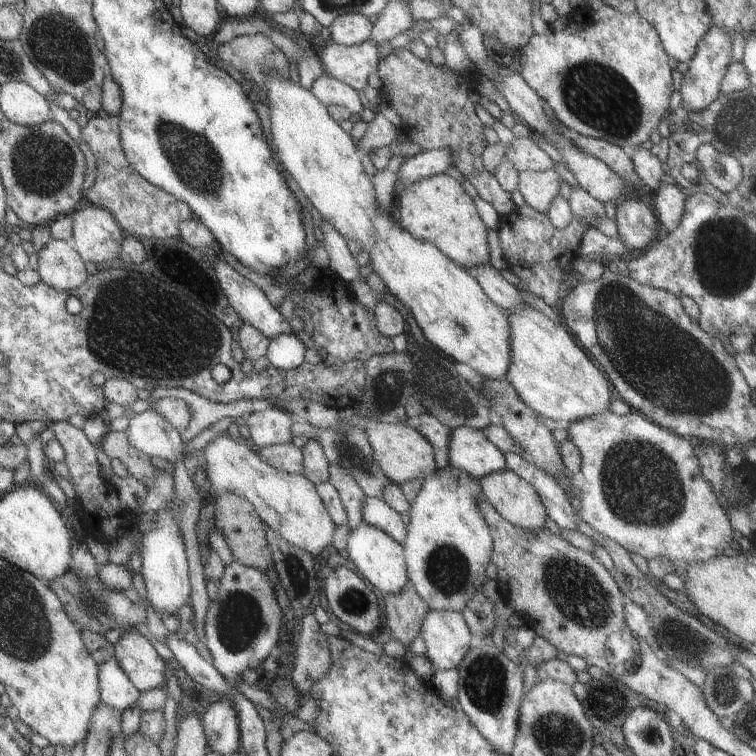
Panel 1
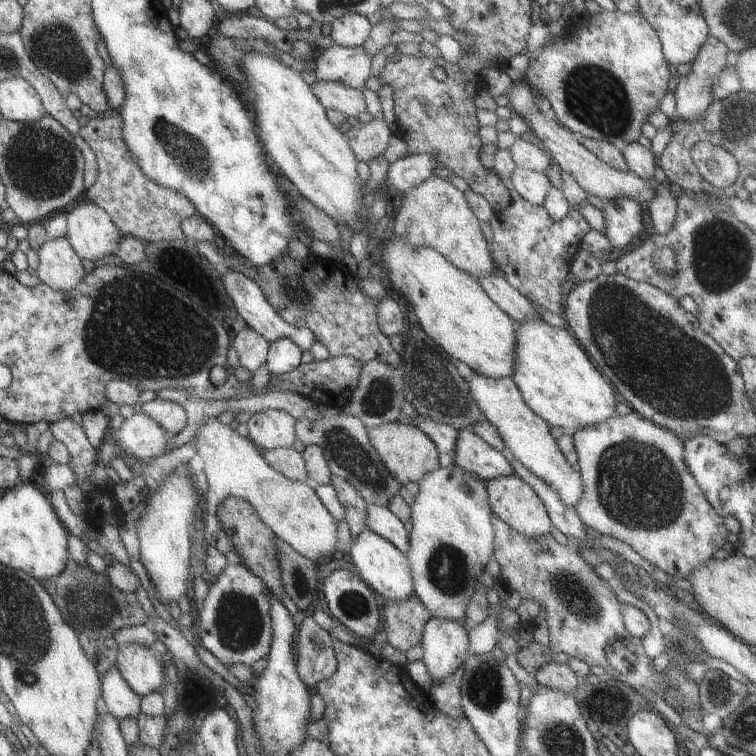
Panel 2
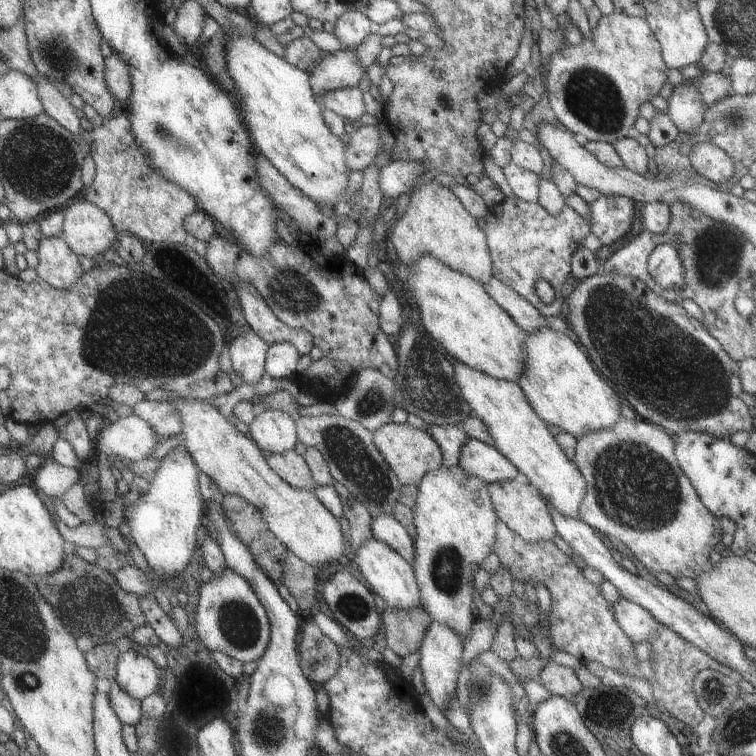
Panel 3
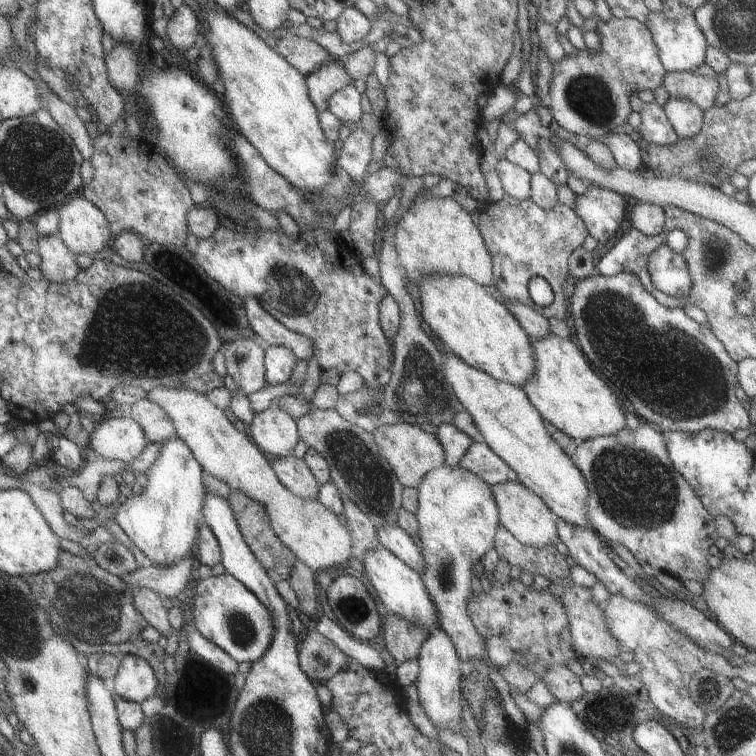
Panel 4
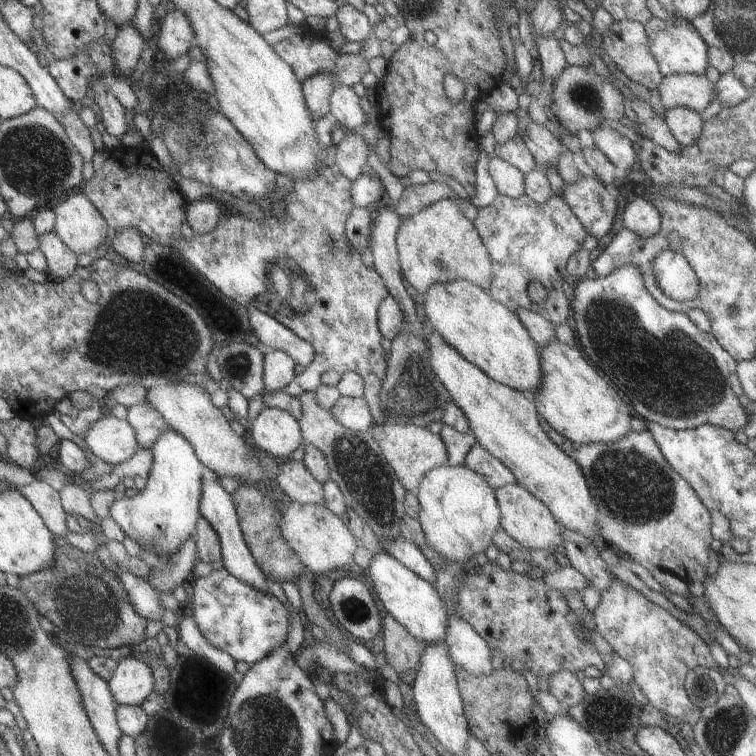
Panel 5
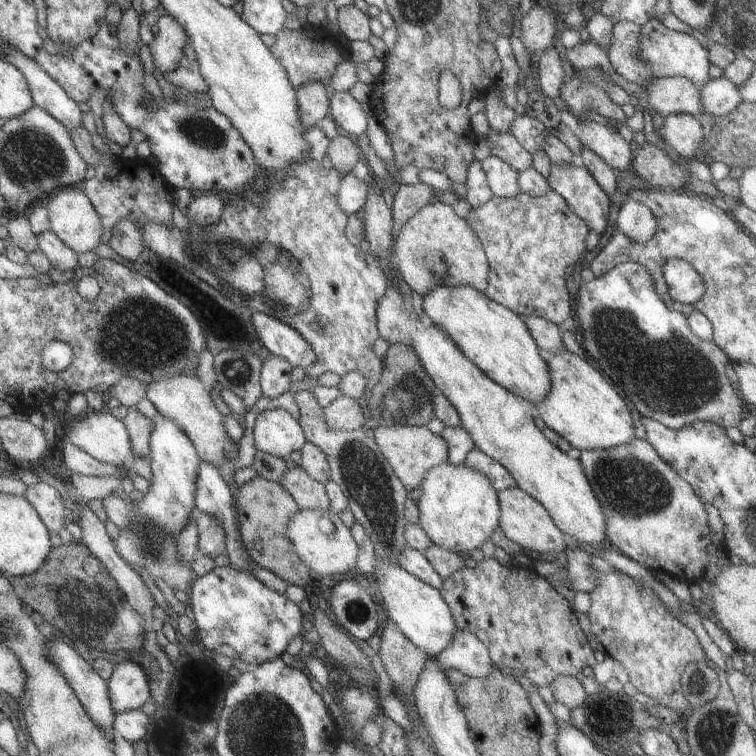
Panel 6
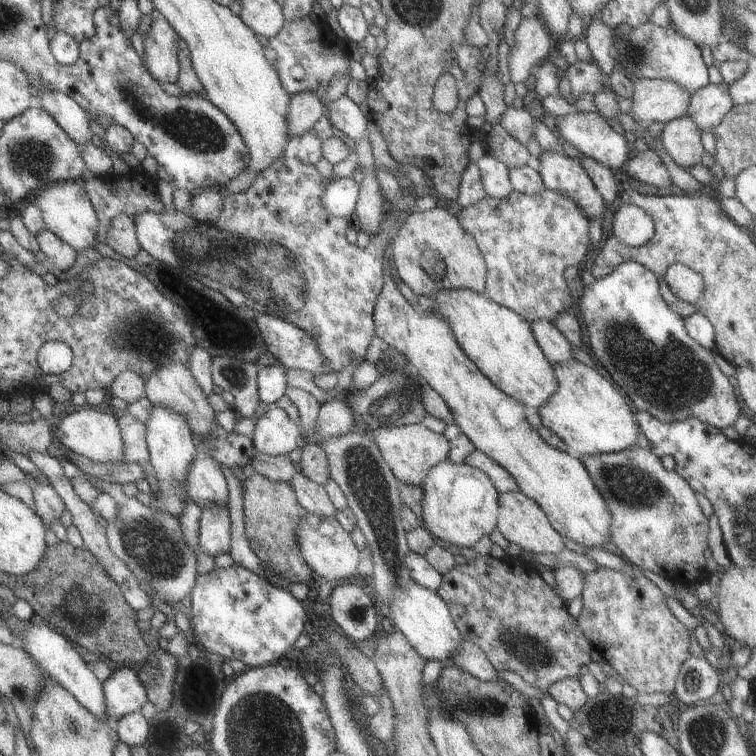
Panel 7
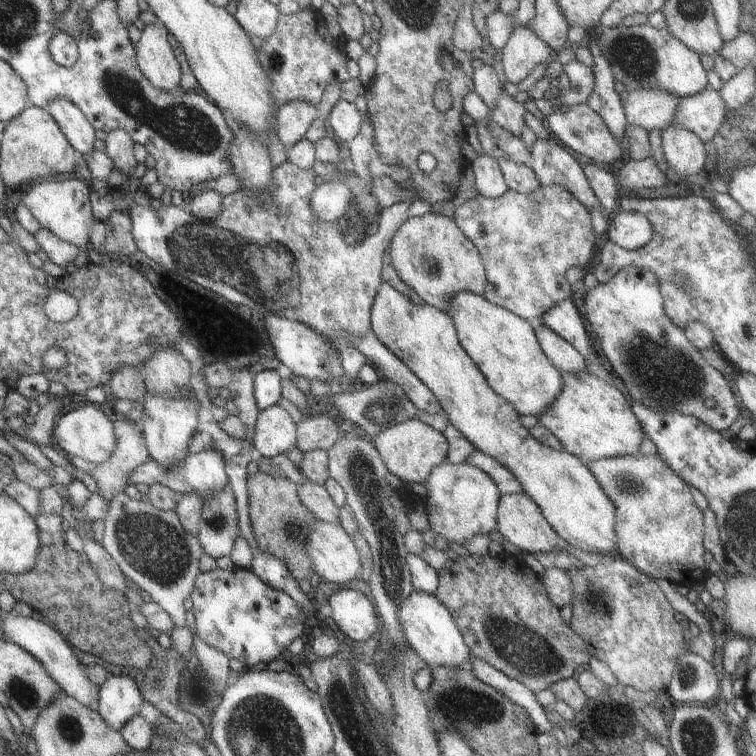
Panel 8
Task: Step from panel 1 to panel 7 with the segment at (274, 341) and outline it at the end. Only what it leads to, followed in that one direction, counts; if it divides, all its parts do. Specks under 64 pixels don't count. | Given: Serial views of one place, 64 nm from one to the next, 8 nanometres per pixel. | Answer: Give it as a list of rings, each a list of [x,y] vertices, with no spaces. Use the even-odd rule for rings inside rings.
[[[282,363],[269,364],[257,374],[259,400],[267,407],[273,406],[289,386],[289,370]]]

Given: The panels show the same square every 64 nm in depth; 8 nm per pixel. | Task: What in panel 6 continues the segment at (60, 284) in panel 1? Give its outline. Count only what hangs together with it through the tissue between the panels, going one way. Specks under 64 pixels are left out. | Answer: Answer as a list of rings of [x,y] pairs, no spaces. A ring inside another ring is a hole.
[[[50,229],[37,236],[39,249],[46,254],[50,264],[62,272],[79,266],[78,253],[68,248]]]

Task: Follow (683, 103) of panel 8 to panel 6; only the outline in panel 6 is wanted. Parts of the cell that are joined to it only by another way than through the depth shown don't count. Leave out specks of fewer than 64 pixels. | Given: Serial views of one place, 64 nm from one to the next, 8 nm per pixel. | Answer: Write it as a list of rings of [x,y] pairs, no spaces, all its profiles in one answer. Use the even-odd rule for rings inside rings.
[[[724,75],[717,79],[710,79],[700,91],[702,109],[701,113],[708,112],[716,117],[730,112],[740,105],[743,98],[739,86],[730,82]]]

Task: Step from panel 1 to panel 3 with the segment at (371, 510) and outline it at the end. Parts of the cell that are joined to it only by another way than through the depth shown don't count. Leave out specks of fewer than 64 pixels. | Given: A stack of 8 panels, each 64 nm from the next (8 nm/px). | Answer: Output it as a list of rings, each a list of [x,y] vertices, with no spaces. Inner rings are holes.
[[[380,513],[372,517],[371,533],[381,543],[393,548],[413,566],[414,543],[405,526],[392,515]]]

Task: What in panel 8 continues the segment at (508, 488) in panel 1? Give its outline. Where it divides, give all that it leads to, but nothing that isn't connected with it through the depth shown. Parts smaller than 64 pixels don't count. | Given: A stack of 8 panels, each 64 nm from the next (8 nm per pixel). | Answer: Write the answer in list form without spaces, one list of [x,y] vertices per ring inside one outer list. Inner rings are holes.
[[[524,492],[501,495],[497,508],[495,529],[504,539],[512,542],[526,553],[538,554],[540,552],[542,554],[544,552],[546,554],[546,552],[552,552],[552,550],[555,550],[556,540],[558,540],[558,534],[548,524],[538,505]]]

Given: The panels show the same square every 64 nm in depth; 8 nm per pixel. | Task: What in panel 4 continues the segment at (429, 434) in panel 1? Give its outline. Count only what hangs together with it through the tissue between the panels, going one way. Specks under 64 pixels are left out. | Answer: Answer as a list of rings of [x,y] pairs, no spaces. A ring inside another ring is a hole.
[[[442,423],[438,425],[436,438],[443,446],[445,454],[445,465],[453,467],[459,464],[468,447],[474,442],[470,435],[464,434],[456,425],[452,423]]]

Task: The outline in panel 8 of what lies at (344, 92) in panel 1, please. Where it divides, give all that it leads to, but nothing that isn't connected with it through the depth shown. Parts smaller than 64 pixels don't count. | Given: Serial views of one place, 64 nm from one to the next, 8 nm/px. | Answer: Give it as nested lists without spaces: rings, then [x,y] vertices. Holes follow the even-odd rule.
[[[338,99],[331,108],[326,123],[327,128],[332,130],[332,138],[348,142],[359,133],[362,121],[363,116],[354,103]]]

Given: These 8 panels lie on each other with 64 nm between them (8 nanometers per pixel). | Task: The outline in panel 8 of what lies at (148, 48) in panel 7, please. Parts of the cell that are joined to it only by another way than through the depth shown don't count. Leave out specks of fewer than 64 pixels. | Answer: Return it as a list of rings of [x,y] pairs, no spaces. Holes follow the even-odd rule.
[[[150,23],[135,47],[137,65],[152,86],[163,91],[175,89],[182,74],[169,43],[171,34],[160,23]]]

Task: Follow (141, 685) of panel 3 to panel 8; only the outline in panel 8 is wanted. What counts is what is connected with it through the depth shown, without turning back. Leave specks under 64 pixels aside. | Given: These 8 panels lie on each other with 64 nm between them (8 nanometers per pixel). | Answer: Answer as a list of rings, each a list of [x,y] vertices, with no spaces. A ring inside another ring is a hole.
[[[110,674],[100,685],[96,712],[110,728],[119,732],[124,722],[139,714],[145,701],[143,692],[131,674]]]

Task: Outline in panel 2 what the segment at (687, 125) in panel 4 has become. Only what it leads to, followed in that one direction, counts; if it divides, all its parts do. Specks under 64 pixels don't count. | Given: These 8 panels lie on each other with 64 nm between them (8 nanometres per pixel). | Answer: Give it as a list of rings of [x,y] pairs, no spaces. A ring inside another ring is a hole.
[[[709,35],[691,62],[690,72],[679,78],[674,117],[693,123],[713,101],[711,87],[727,65],[729,48],[718,37]]]

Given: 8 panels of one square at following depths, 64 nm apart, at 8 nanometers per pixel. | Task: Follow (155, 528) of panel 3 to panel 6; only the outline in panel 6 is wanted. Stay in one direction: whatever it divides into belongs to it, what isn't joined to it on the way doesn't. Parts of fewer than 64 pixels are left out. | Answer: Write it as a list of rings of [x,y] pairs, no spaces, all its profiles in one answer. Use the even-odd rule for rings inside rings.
[[[160,413],[153,418],[153,431],[149,442],[149,457],[151,458],[151,480],[148,492],[142,500],[132,503],[117,494],[110,493],[102,500],[111,520],[120,529],[126,529],[136,518],[155,525],[164,535],[174,537],[190,522],[195,510],[195,496],[197,491],[197,476],[200,460],[196,447],[188,435],[175,422]]]

